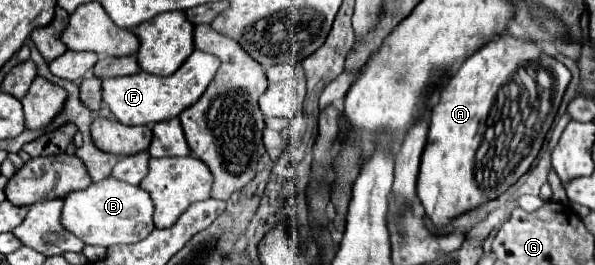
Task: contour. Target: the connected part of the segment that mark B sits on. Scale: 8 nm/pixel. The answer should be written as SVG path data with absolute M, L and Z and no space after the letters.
M105 177L91 183L87 189L73 191L65 197L61 223L87 245L111 247L115 243L137 243L155 229L153 201L139 185L125 185L125 181Z

